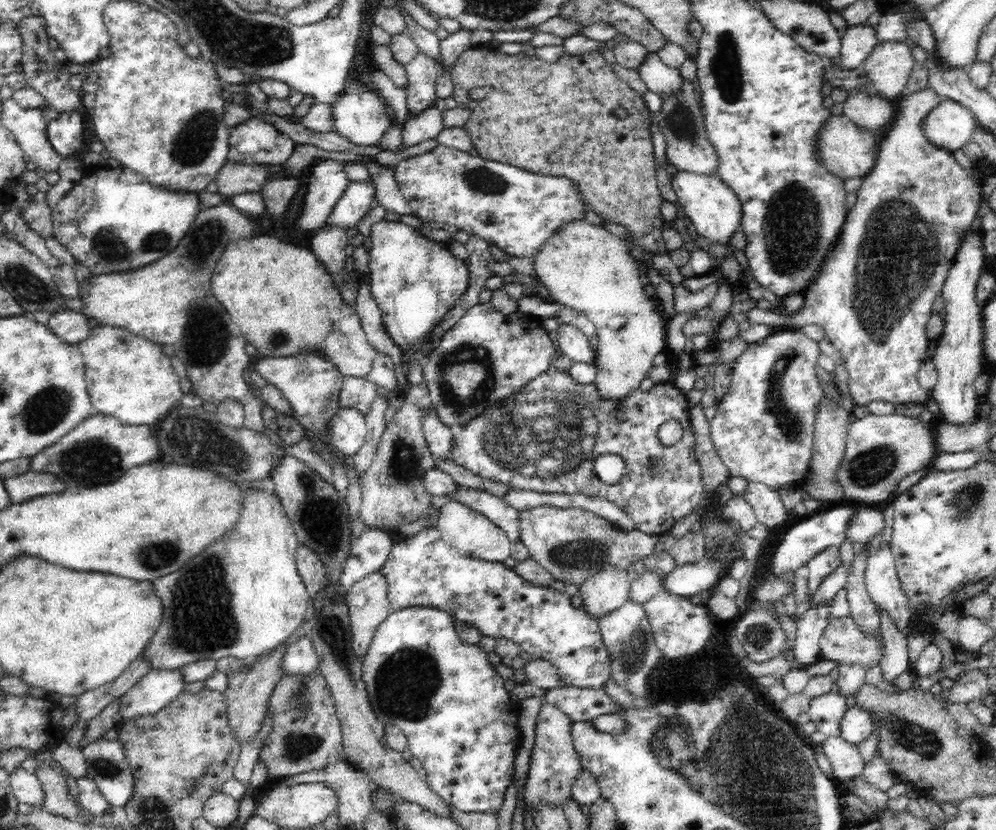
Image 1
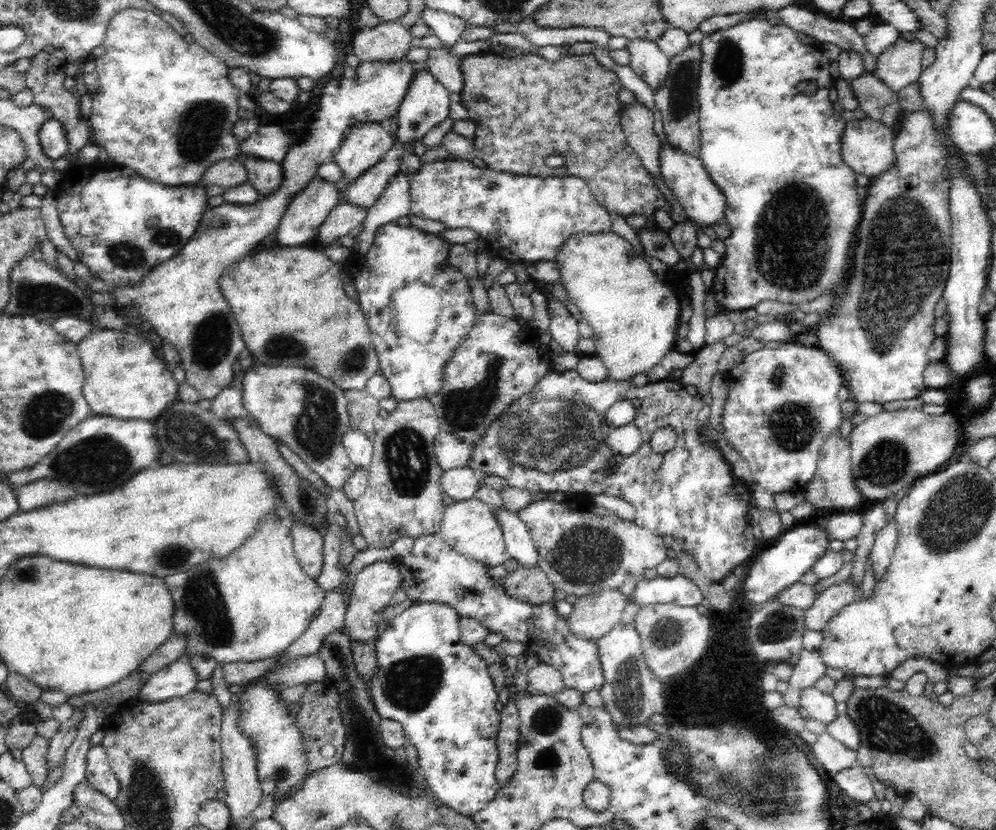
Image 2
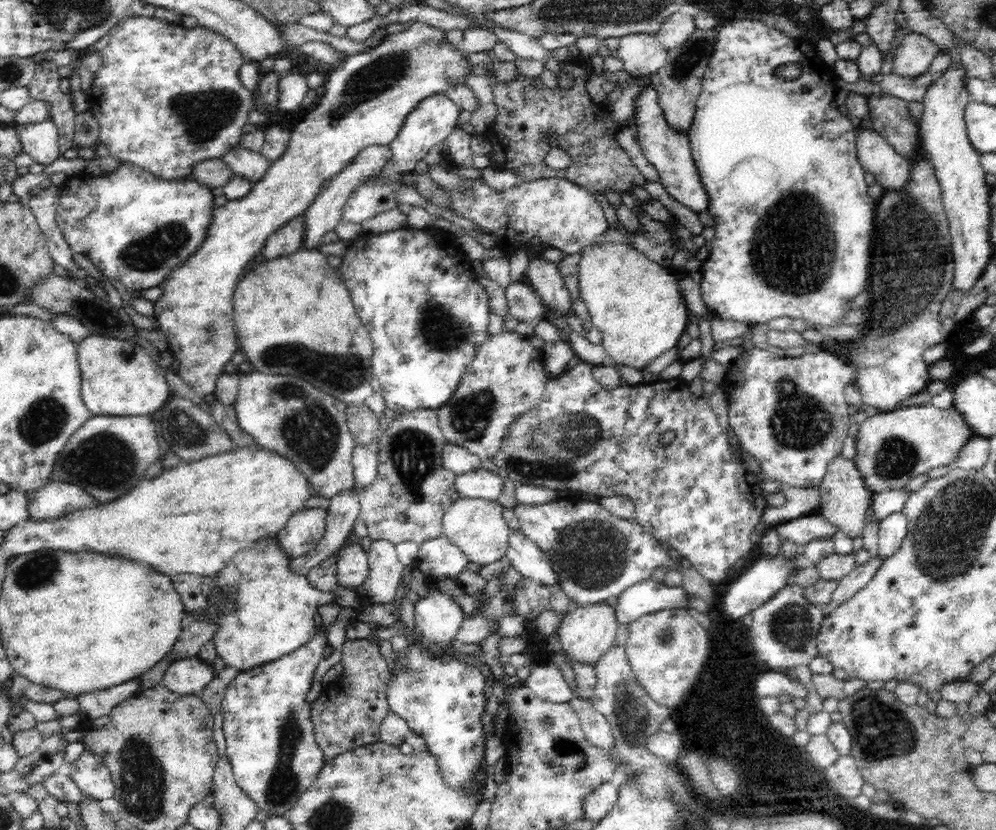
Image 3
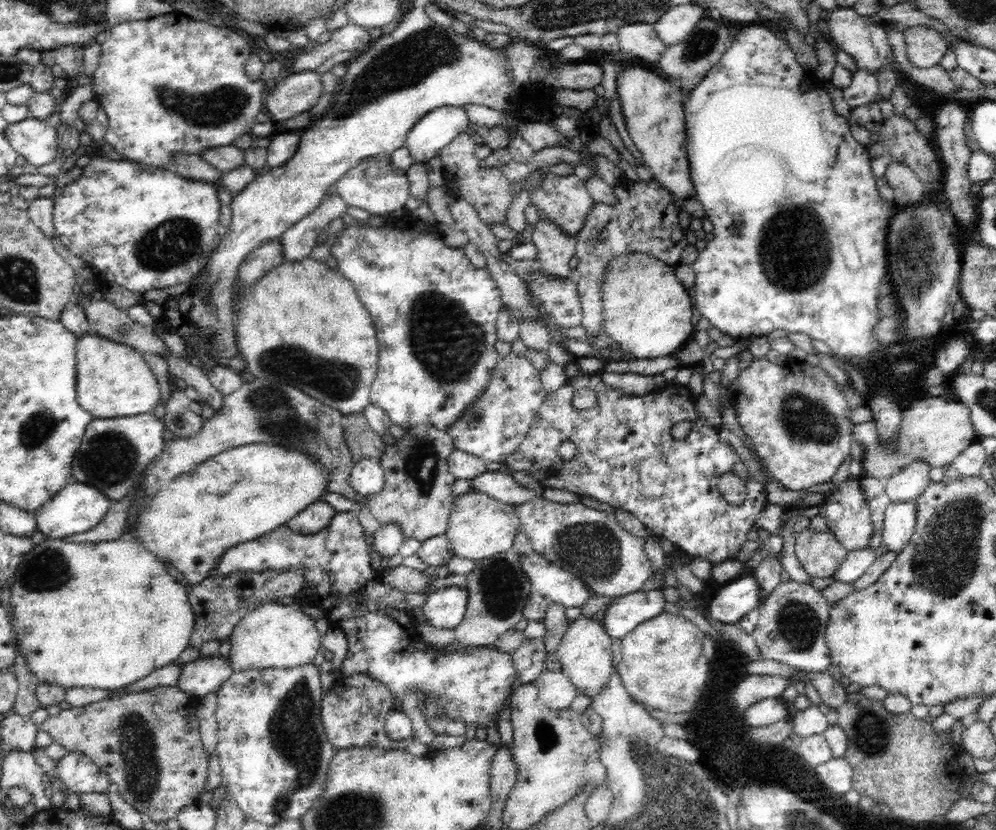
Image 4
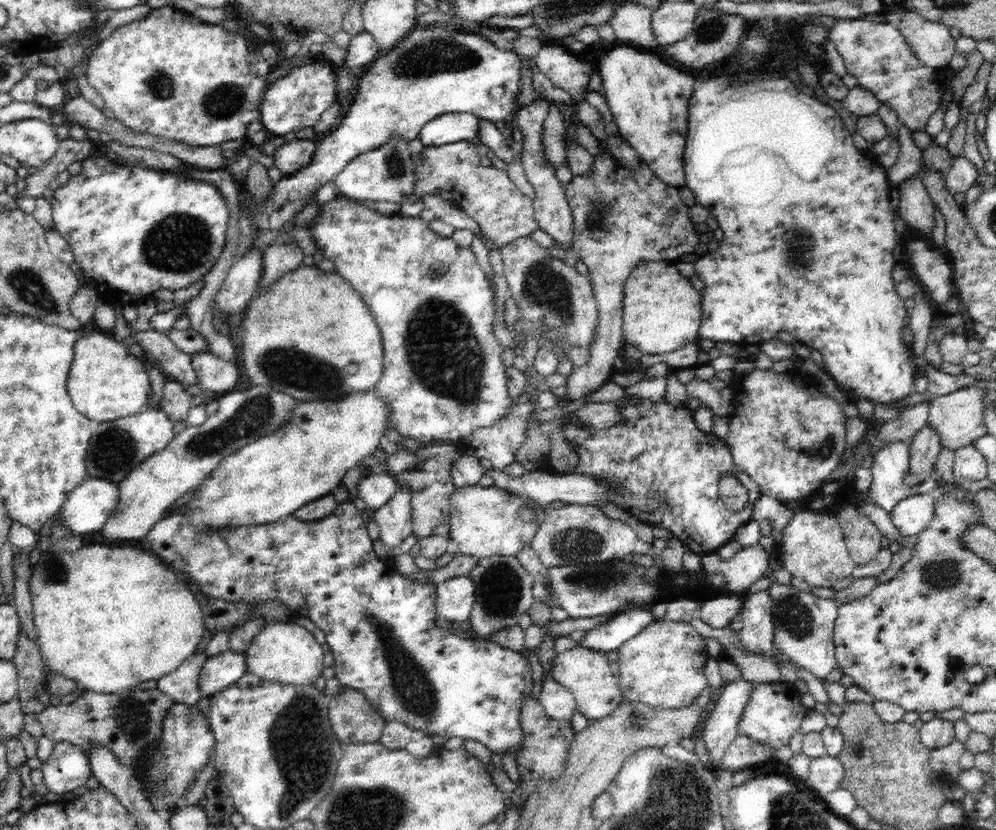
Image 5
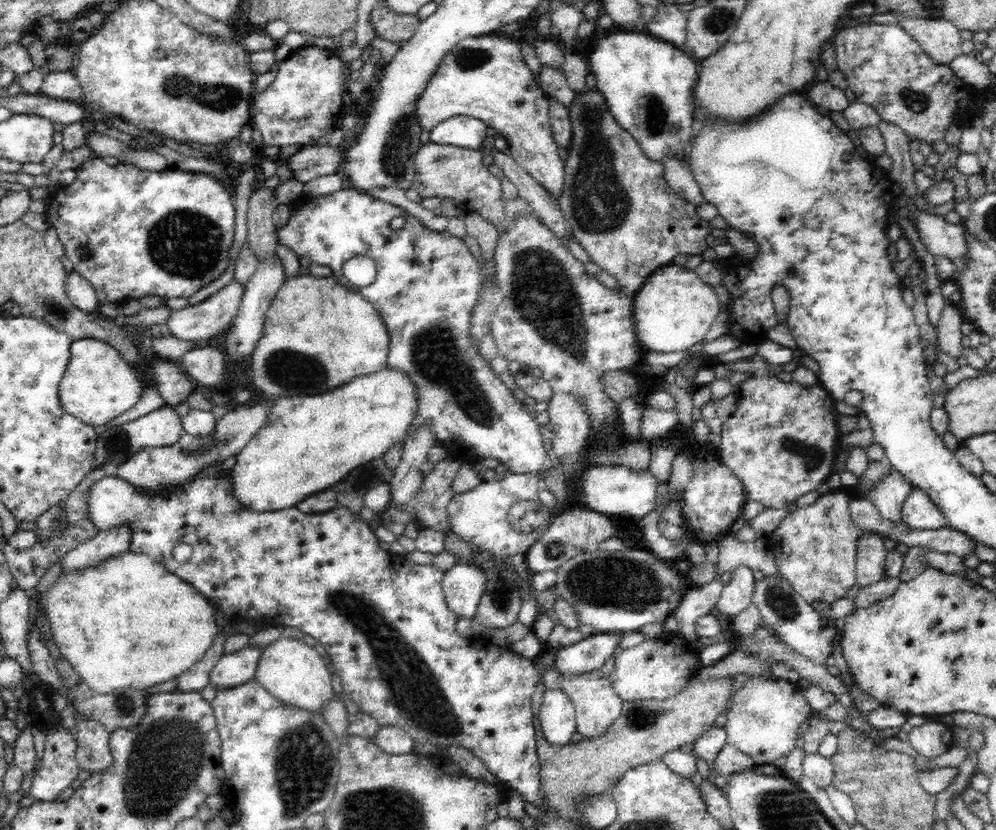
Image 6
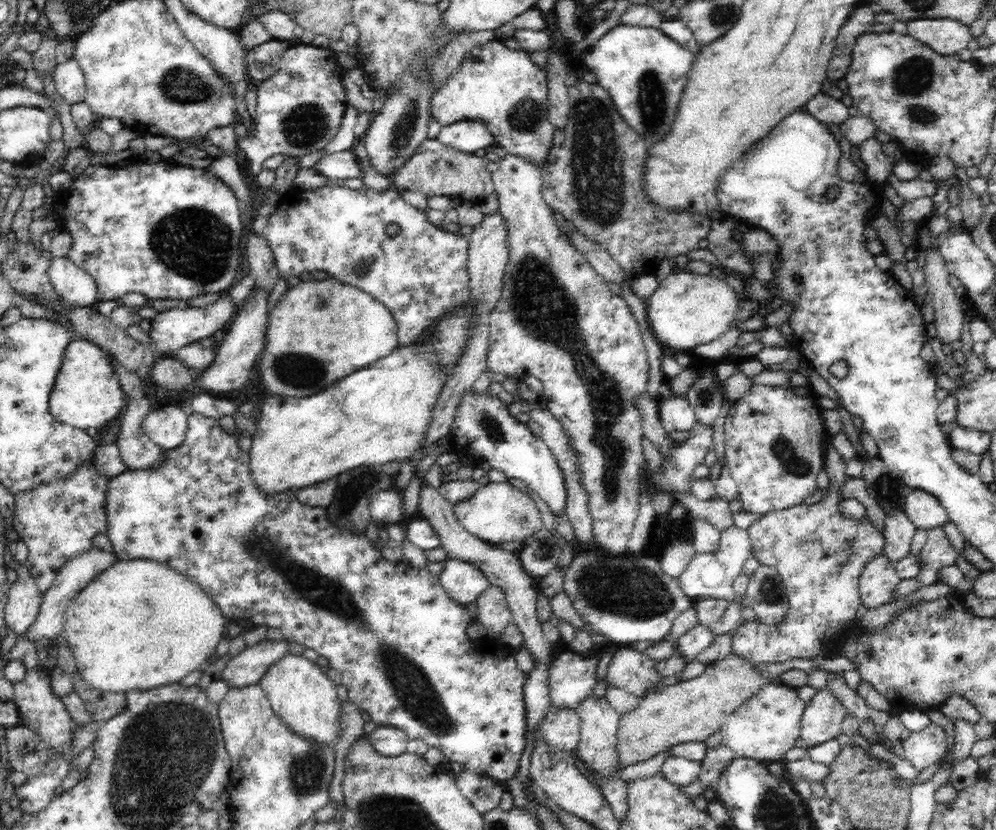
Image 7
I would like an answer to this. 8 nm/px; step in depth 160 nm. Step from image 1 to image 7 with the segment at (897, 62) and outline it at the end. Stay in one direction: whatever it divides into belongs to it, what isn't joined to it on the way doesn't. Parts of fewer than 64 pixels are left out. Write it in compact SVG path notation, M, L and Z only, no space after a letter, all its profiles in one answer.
M916 19L907 21L907 34L942 56L956 55L967 48L973 36L970 27L959 20Z

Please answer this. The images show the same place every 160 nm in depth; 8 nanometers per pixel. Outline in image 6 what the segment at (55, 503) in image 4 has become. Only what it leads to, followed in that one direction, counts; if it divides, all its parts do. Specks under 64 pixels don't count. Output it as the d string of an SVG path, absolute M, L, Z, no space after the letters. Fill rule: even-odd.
M225 460L216 463L215 466L208 467L206 471L200 471L195 479L191 480L186 487L180 487L170 495L144 494L132 487L128 481L124 481L117 474L111 473L108 476L100 477L96 480L85 494L85 506L88 515L88 522L99 531L114 529L118 524L131 524L132 531L136 534L134 549L136 552L157 559L170 573L176 574L181 580L190 583L206 599L220 611L227 615L242 616L246 620L260 620L263 626L281 625L283 627L298 628L311 641L322 644L326 650L327 661L331 661L336 669L335 674L342 681L343 692L350 700L358 705L359 710L372 715L381 727L405 728L409 735L419 742L428 742L438 746L442 752L450 746L462 746L466 748L482 761L482 764L489 768L496 780L506 784L516 790L525 802L534 804L537 809L544 805L544 795L540 790L540 759L536 749L536 726L534 726L534 714L532 706L532 695L539 684L539 670L532 665L531 659L524 658L514 651L506 654L486 654L484 648L478 648L470 644L470 638L462 637L456 631L456 622L459 617L448 609L443 594L442 580L445 572L432 565L420 565L404 560L404 572L402 576L392 574L392 558L390 552L384 551L379 546L378 538L372 532L372 528L365 523L360 514L352 512L350 508L336 505L332 510L323 513L306 514L296 506L276 512L258 512L244 507L238 503L234 497L234 485L230 477L230 469L223 470L222 464ZM180 544L192 546L194 553L186 560L186 564L178 564L174 560L174 547Z

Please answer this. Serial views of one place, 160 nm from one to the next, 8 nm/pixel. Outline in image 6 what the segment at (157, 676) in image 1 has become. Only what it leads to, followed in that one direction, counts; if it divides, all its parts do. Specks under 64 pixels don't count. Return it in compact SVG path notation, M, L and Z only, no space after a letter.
M249 644L236 652L225 653L216 662L210 683L221 691L241 686L255 679L262 652L259 647Z

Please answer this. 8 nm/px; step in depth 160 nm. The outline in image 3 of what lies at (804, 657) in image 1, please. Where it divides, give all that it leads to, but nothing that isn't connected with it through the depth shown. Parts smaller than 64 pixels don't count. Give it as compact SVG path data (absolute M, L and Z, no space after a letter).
M870 558L863 566L854 568L850 574L842 578L836 586L831 602L822 606L824 615L828 616L832 610L855 596L876 575L882 564L883 561L880 558Z

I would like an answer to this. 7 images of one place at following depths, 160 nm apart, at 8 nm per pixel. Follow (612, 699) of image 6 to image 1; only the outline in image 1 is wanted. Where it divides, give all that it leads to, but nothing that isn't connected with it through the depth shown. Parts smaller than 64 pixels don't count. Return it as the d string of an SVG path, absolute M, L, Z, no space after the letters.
M612 566L600 569L579 586L578 594L583 601L581 607L599 621L606 613L612 613L629 601L630 587L628 570Z

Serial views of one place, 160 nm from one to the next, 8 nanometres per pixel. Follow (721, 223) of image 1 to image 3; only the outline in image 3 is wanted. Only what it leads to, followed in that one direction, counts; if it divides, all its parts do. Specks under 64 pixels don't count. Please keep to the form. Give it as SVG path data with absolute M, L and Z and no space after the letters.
M646 77L646 81L648 81L646 90L636 98L634 105L635 138L650 164L653 164L657 169L659 182L664 186L666 192L680 204L692 209L696 214L704 212L710 206L708 205L708 194L700 180L689 138L687 134L677 132L669 127L662 107L660 107L657 92L651 84L651 78Z

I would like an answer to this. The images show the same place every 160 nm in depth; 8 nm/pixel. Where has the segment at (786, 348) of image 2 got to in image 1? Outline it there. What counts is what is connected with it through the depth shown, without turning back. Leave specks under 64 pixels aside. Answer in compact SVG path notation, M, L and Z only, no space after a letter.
M790 327L776 330L771 336L766 337L766 342L762 346L754 343L747 348L733 363L732 380L726 394L717 406L717 413L710 423L710 433L712 433L712 443L716 447L716 453L722 459L722 462L728 466L731 476L742 476L749 482L761 482L770 488L802 488L805 484L806 476L811 472L811 458L813 452L814 424L816 424L817 405L820 400L824 400L824 388L820 384L820 379L816 375L816 361L820 356L820 347L818 342L810 340L800 330Z

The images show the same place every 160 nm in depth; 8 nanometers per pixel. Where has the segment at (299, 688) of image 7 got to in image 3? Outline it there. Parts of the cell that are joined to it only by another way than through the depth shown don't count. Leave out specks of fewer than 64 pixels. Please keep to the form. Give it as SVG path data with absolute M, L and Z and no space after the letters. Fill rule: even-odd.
M278 537L259 539L250 548L238 552L216 577L190 574L171 577L188 614L200 612L218 623L212 641L216 654L226 662L227 668L242 672L278 660L308 644L316 634L314 614L318 606L334 603L335 595L312 588L307 577L288 569L292 558L283 549ZM213 586L221 590L214 605L208 599Z

